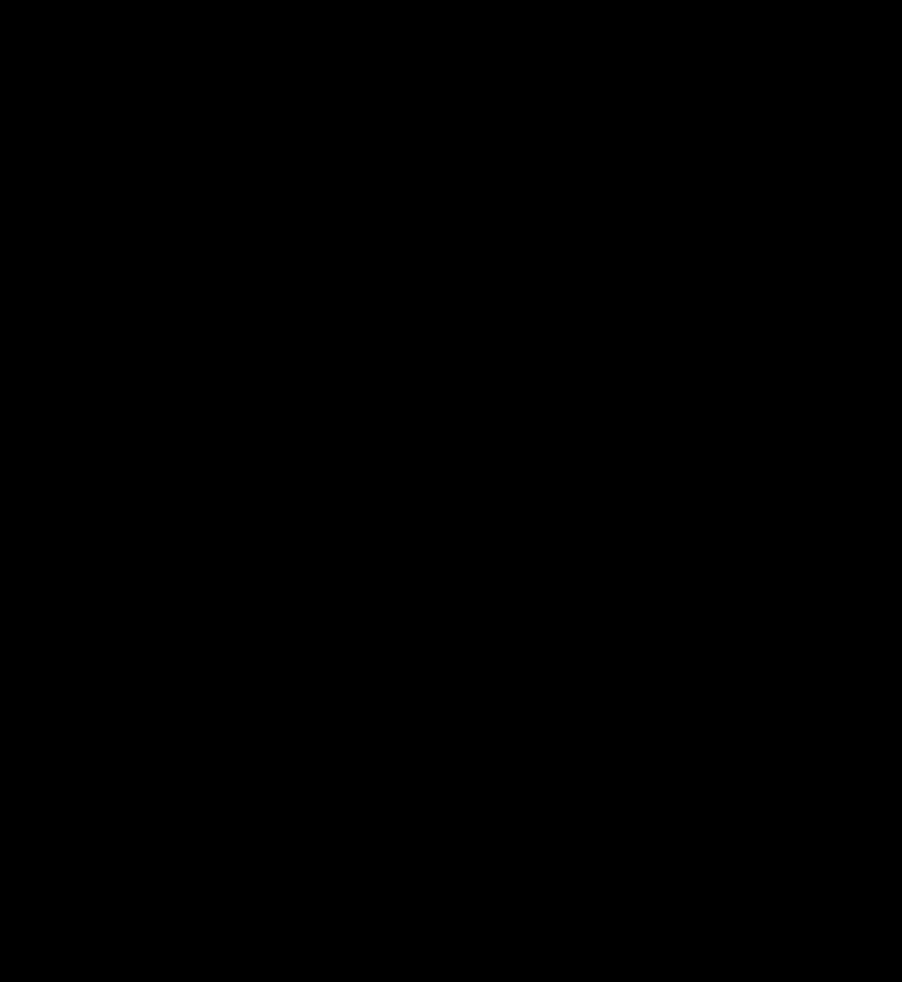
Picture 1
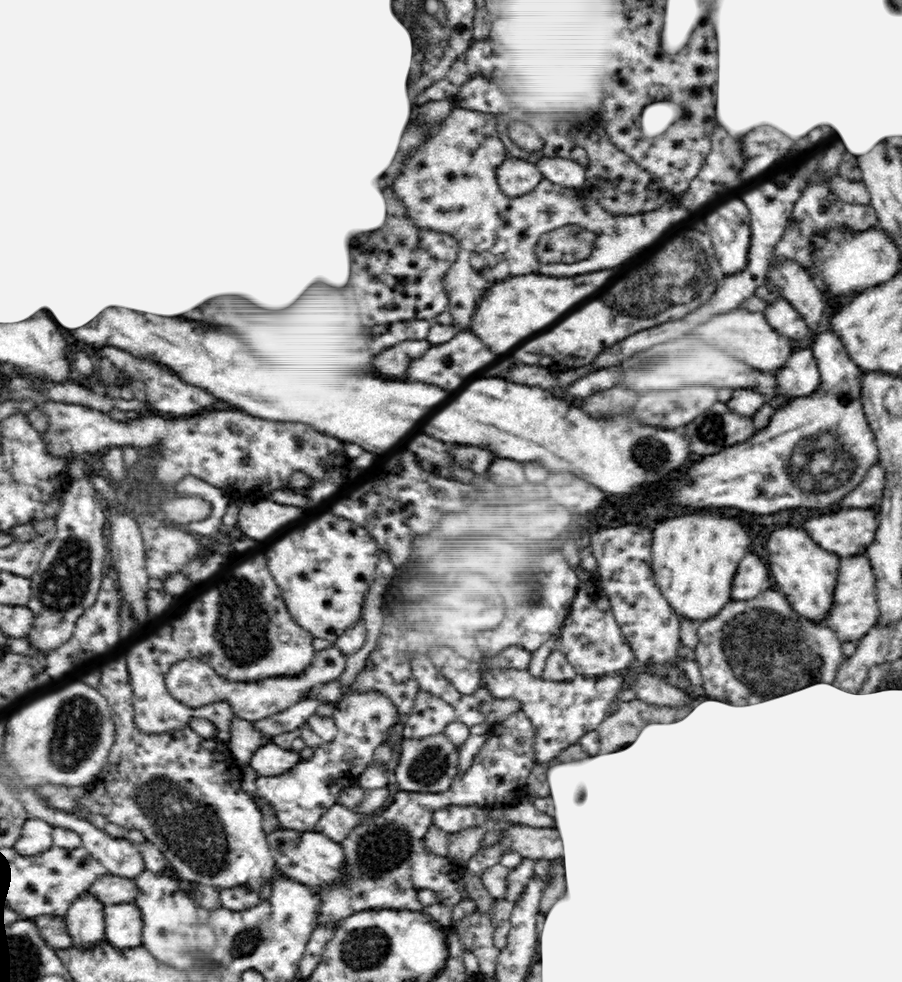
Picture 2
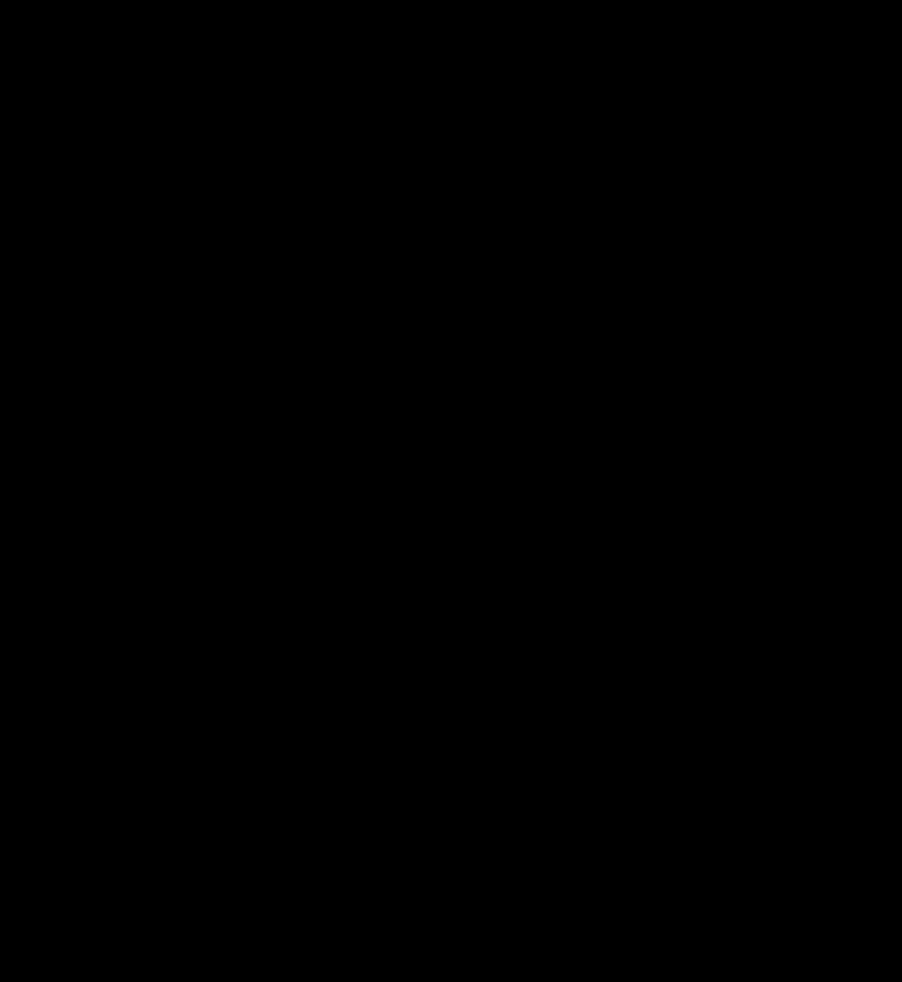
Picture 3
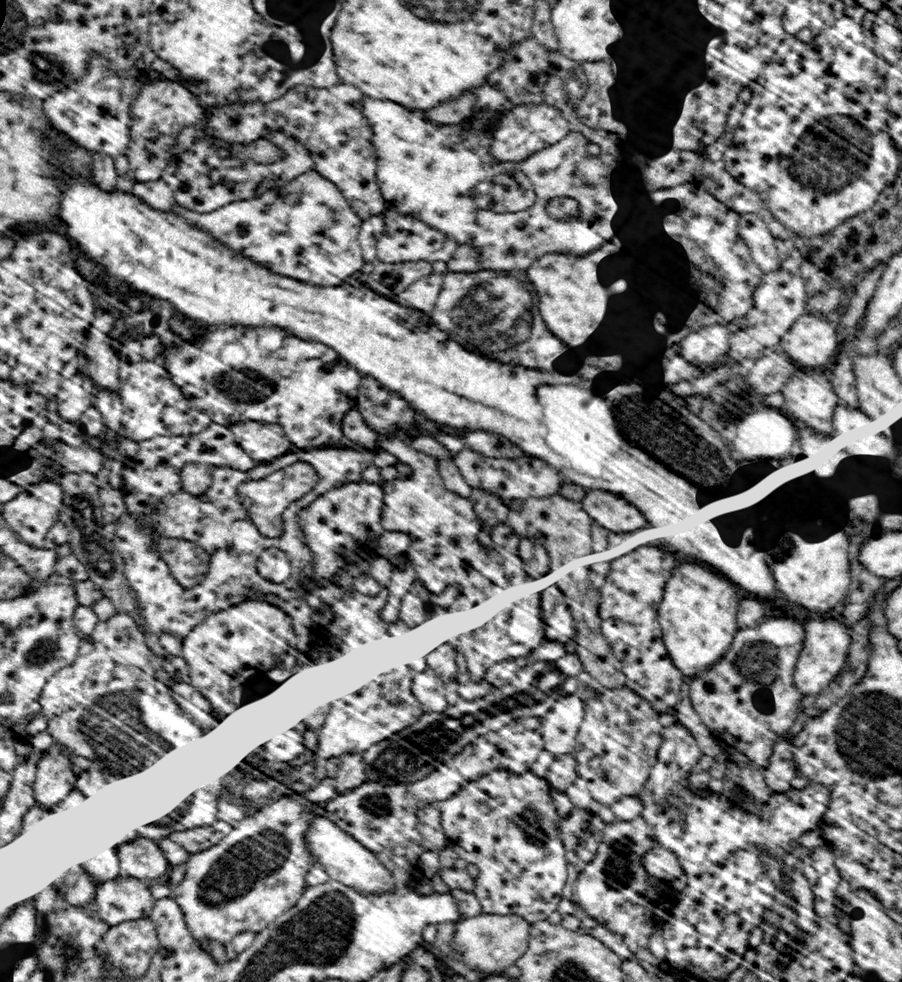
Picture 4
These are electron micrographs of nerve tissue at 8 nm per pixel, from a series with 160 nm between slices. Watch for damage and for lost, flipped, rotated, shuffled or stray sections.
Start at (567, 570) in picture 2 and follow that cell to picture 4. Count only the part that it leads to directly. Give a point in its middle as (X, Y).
(504, 620)

